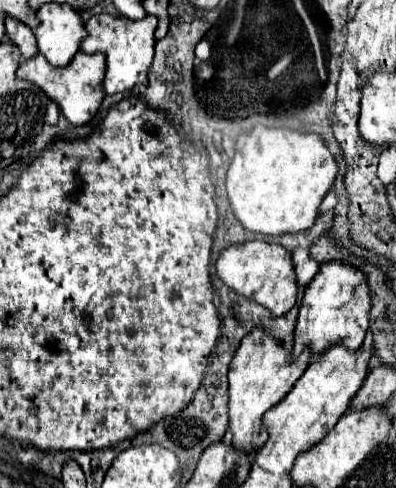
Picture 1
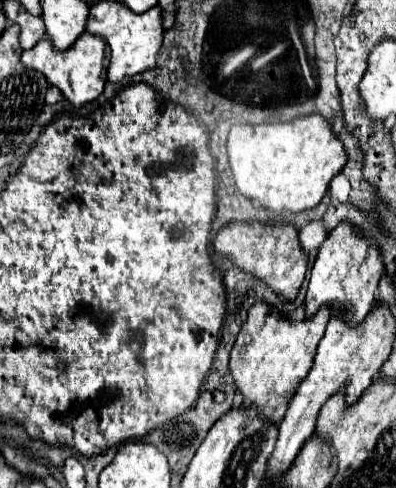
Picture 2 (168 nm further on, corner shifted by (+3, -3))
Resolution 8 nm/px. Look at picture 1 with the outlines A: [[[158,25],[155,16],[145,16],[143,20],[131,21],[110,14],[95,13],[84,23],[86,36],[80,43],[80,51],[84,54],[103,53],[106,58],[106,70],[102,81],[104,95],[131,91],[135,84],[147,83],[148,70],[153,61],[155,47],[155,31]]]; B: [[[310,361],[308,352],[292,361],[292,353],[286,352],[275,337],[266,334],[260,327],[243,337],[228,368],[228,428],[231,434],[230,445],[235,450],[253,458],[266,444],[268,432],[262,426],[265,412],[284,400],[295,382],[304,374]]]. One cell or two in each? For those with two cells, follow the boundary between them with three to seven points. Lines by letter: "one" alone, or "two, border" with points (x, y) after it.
A: one
B: one

